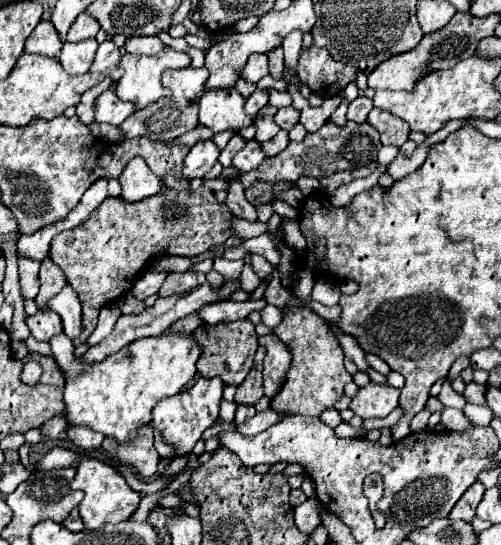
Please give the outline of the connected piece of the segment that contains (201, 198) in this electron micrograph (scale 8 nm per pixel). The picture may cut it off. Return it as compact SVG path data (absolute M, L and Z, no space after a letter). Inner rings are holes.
M208 188L198 190L170 190L170 202L162 194L154 194L140 202L124 202L122 198L106 198L90 216L86 222L78 224L76 228L64 230L58 236L52 238L52 260L64 270L68 284L78 292L78 300L82 304L82 316L84 316L84 332L74 340L74 348L88 340L88 336L94 332L100 308L106 304L114 304L120 300L126 290L130 290L136 282L136 278L144 272L144 268L162 258L162 256L186 256L194 258L208 250L214 250L226 242L226 238L232 236L232 212L228 212L228 206L224 202L218 202Z

